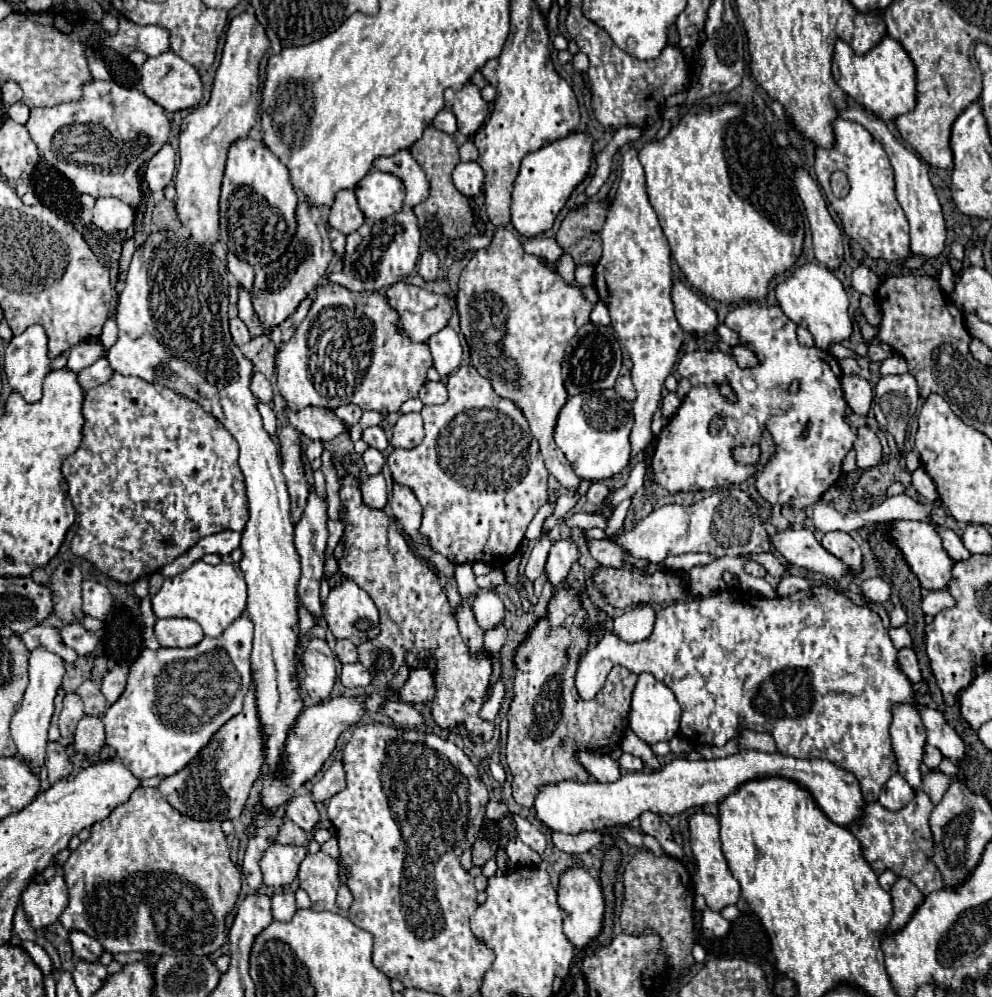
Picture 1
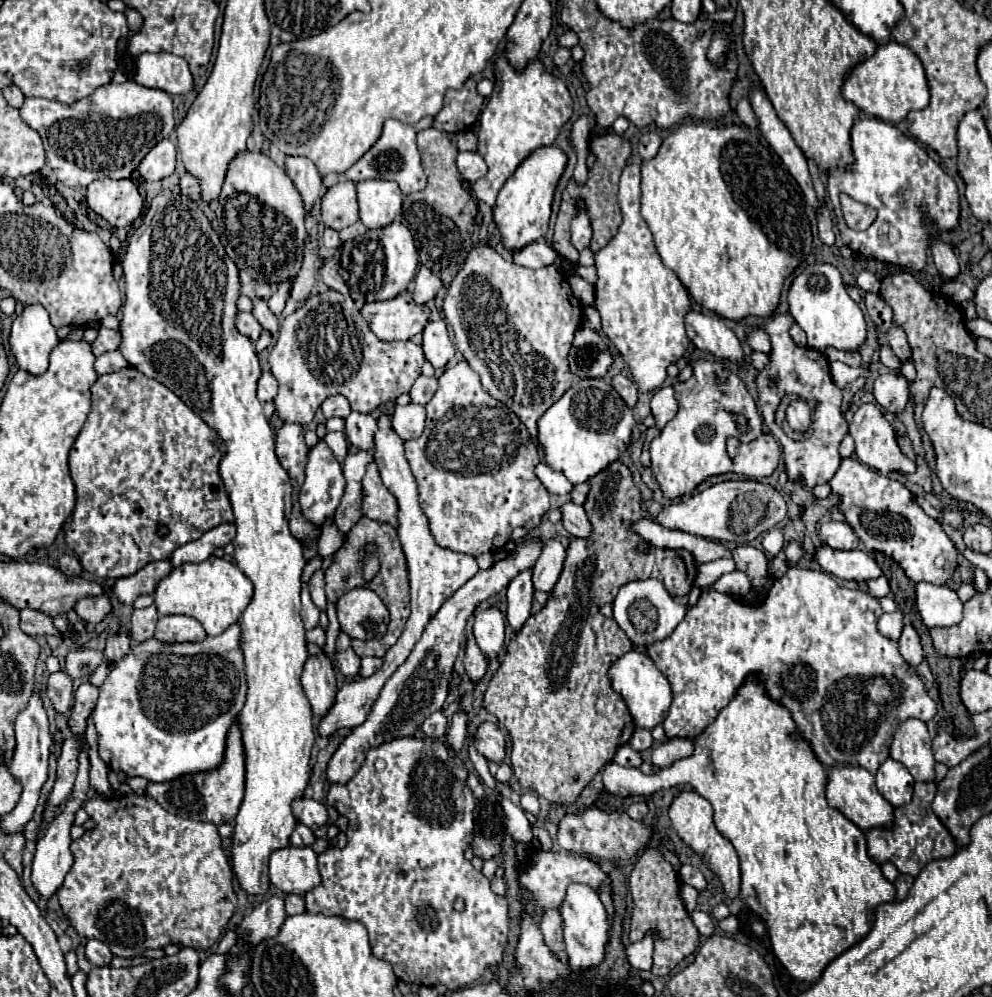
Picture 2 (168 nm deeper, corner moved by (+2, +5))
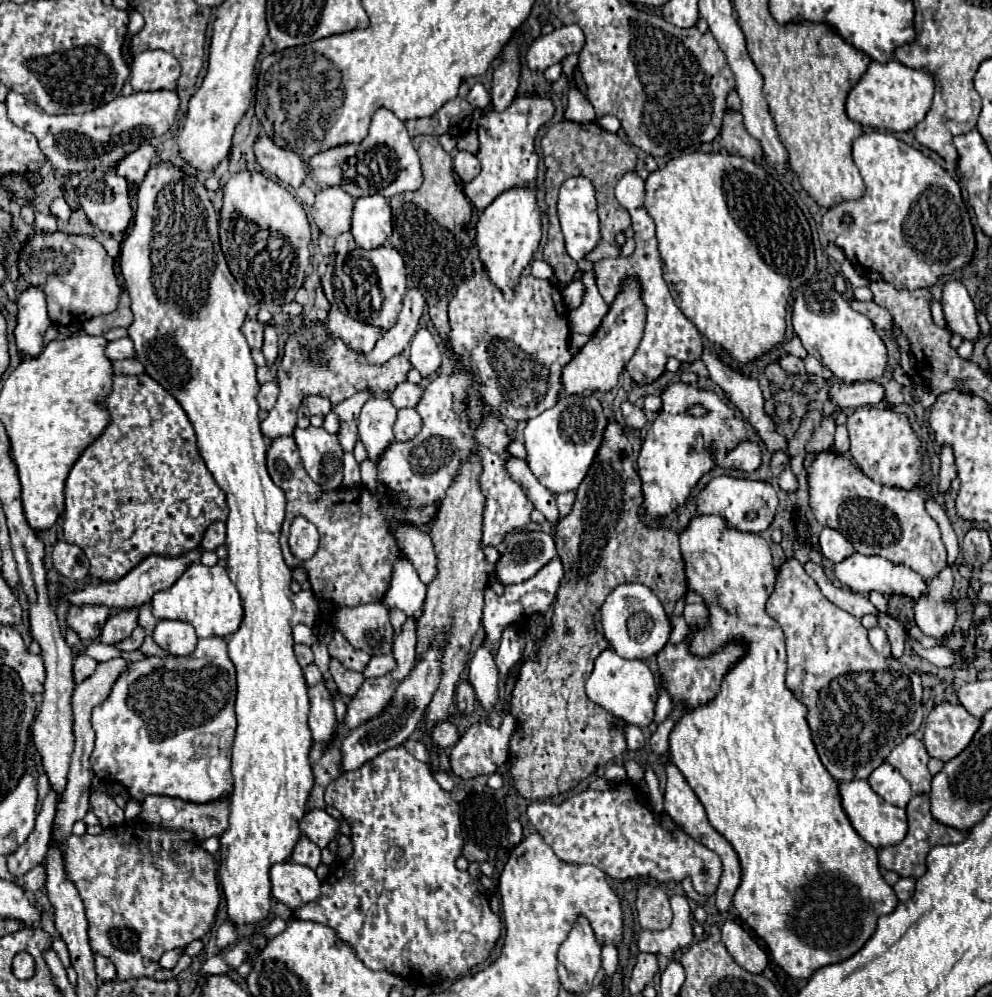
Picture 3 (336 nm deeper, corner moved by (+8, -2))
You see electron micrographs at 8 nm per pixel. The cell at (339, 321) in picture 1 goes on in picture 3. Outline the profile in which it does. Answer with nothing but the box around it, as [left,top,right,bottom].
[260,322,412,440]

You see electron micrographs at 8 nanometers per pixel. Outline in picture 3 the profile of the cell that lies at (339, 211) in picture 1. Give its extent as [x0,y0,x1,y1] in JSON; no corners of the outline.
[310,186,354,238]

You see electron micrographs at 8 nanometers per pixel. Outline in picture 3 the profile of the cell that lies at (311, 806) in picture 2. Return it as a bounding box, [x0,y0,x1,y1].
[300,810,340,848]

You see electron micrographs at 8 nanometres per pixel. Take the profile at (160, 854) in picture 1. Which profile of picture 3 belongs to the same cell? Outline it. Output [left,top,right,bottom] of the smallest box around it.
[66,824,221,980]

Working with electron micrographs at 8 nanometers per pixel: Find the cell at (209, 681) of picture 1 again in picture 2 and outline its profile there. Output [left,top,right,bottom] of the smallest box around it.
[92,623,246,781]

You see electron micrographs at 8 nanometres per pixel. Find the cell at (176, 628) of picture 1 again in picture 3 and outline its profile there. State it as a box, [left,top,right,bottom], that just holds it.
[154,620,196,656]

